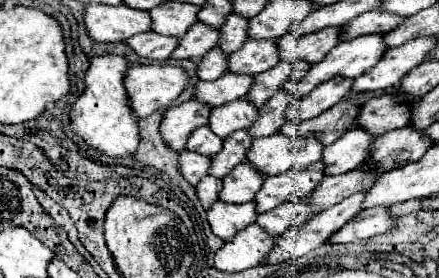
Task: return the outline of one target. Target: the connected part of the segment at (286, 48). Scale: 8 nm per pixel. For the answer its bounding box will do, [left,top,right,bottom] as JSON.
[277,27,341,63]

